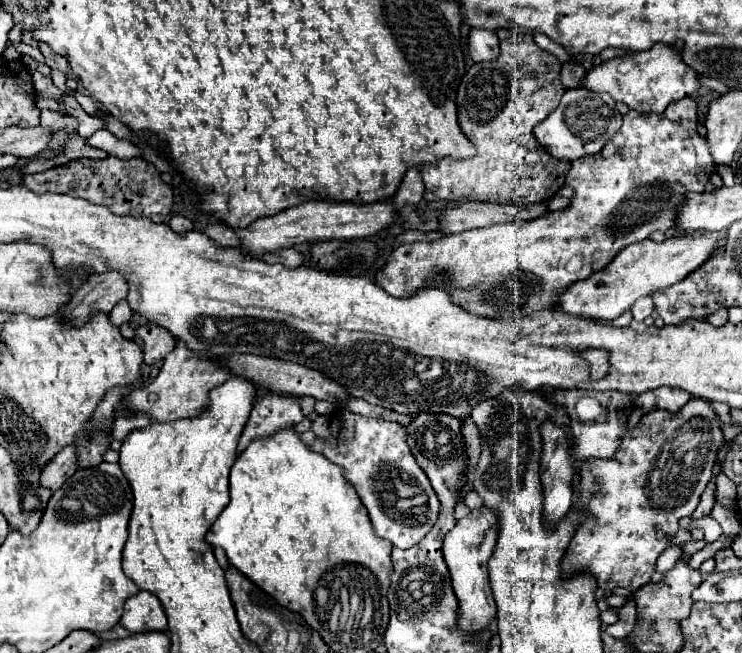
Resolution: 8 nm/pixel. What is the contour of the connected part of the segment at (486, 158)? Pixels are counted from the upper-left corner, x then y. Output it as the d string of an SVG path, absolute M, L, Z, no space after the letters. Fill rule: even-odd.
M529 33L513 35L501 41L501 55L491 63L475 63L461 79L457 89L457 117L465 137L475 145L477 153L469 159L441 159L437 165L423 163L421 177L425 183L423 199L429 203L453 201L469 197L489 203L535 203L547 201L565 185L565 175L571 167L569 161L557 161L537 143L533 127L543 121L549 111L555 111L563 97L563 85L557 71L557 57L535 45Z

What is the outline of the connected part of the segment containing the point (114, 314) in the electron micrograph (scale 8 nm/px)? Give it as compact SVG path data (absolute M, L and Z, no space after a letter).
M125 299L119 301L119 305L115 305L113 311L109 313L109 317L111 317L111 321L113 321L115 325L127 323L127 321L131 319L131 315L133 315L133 311L131 311L131 307L129 307L129 303L127 303Z

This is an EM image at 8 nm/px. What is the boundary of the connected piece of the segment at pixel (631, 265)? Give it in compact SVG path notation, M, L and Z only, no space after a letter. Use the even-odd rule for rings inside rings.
M693 231L683 237L671 237L663 243L645 239L639 243L631 243L623 247L613 263L605 269L593 273L589 279L577 281L569 285L561 297L557 307L569 315L589 317L589 319L617 319L623 311L627 311L639 297L651 295L655 289L669 287L681 279L685 279L691 271L695 271L701 263L705 263L711 253L725 243L725 231L709 233L709 231Z

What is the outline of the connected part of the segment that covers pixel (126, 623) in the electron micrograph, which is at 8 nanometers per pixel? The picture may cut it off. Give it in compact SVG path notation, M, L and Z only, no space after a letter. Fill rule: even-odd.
M139 591L137 595L125 601L121 625L131 633L157 631L157 629L167 631L167 617L161 607L161 601L153 593Z

